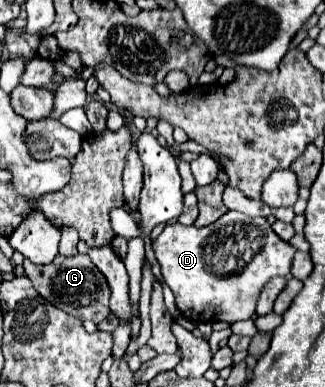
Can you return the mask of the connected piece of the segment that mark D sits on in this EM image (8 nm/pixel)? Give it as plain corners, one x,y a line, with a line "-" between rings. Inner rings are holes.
227,211
219,221
195,229
193,225
181,225
181,223
167,223
161,235
153,241
155,257
161,265
163,279
171,287
175,295
177,309
193,323
199,321
227,321
235,323
241,319
249,319
255,313
255,305
259,299
259,291
265,287
265,283
271,277
287,277
291,269
291,259
295,249
279,239
271,225
263,217
247,217
239,211

